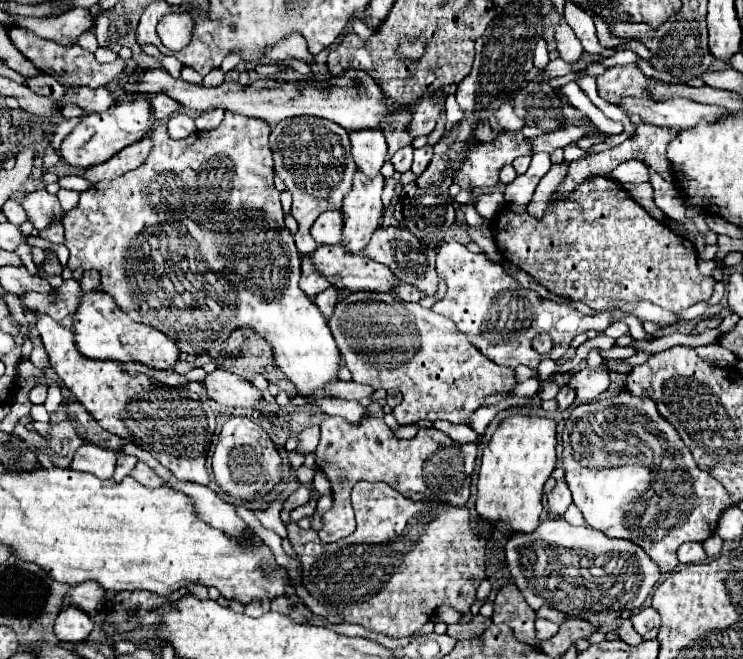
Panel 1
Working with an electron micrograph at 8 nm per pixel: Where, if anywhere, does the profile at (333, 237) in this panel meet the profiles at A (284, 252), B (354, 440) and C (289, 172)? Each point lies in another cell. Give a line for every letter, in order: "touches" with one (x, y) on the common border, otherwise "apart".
A: apart
B: apart
C: touches (315, 221)

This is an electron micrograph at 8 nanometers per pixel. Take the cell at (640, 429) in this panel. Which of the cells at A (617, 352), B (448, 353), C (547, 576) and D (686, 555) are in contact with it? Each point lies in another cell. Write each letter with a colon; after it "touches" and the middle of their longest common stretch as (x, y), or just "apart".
A: apart
B: apart
C: touches (630, 541)
D: touches (682, 544)

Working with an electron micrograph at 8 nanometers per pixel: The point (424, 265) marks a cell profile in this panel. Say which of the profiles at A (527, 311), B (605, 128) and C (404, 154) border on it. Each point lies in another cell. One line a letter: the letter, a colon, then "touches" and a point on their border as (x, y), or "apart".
A: touches (434, 265)
B: apart
C: apart

